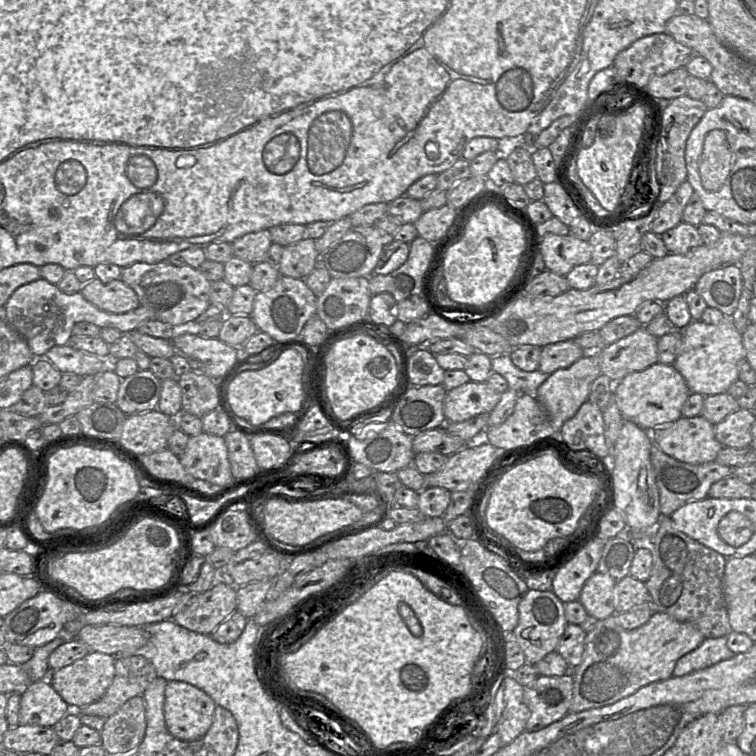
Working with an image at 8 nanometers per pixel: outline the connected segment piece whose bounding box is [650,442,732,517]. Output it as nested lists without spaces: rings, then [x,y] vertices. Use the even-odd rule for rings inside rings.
[[[655,442],[651,443],[650,459],[659,490],[661,516],[670,517],[684,504],[709,497],[709,489],[714,483],[732,475],[731,467],[718,464],[715,461],[698,465],[680,462],[665,454]]]

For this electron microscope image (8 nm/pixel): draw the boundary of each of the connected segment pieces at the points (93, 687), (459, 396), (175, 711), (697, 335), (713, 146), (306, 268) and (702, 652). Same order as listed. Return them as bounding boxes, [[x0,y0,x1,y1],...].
[[48,651,115,709],[443,381,502,423],[164,681,214,741],[673,319,746,396],[699,130,731,192],[278,238,319,279],[672,636,734,677]]

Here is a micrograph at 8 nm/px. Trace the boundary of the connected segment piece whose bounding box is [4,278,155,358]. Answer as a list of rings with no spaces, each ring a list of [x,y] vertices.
[[[43,278],[22,285],[10,296],[4,306],[6,322],[26,341],[34,358],[45,358],[45,354],[54,346],[67,345],[72,329],[79,322],[89,322],[100,328],[115,328],[122,334],[128,334],[149,320],[155,320],[151,308],[139,306],[123,314],[102,311],[89,303],[80,292],[66,294],[57,285]]]

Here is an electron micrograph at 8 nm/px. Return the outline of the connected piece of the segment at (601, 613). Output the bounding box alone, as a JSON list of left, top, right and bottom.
[580,571,617,620]

